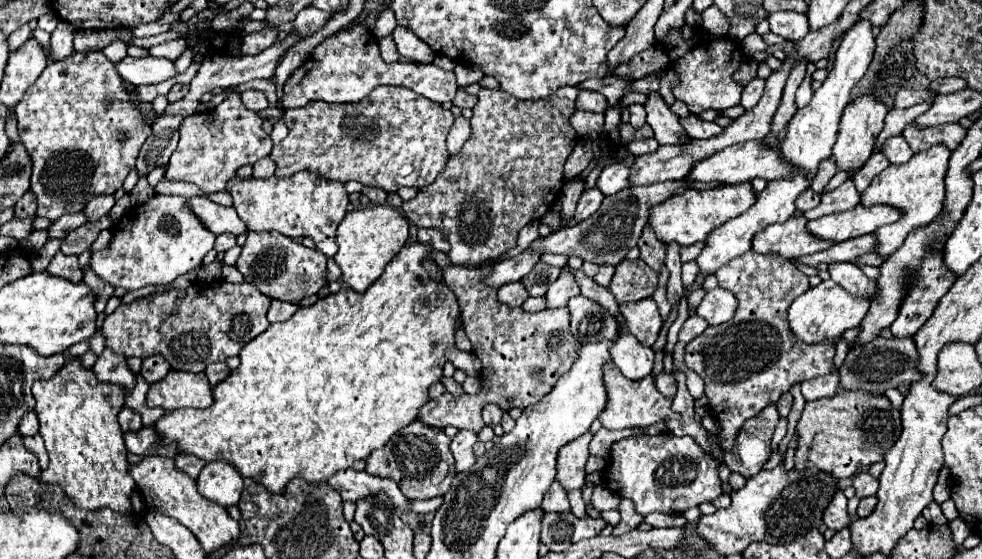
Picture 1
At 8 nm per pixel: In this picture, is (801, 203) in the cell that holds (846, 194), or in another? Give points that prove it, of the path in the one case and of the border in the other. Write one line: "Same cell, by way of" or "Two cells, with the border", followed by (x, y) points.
Two cells, with the border (804, 213), (818, 206), (821, 200), (821, 195)

